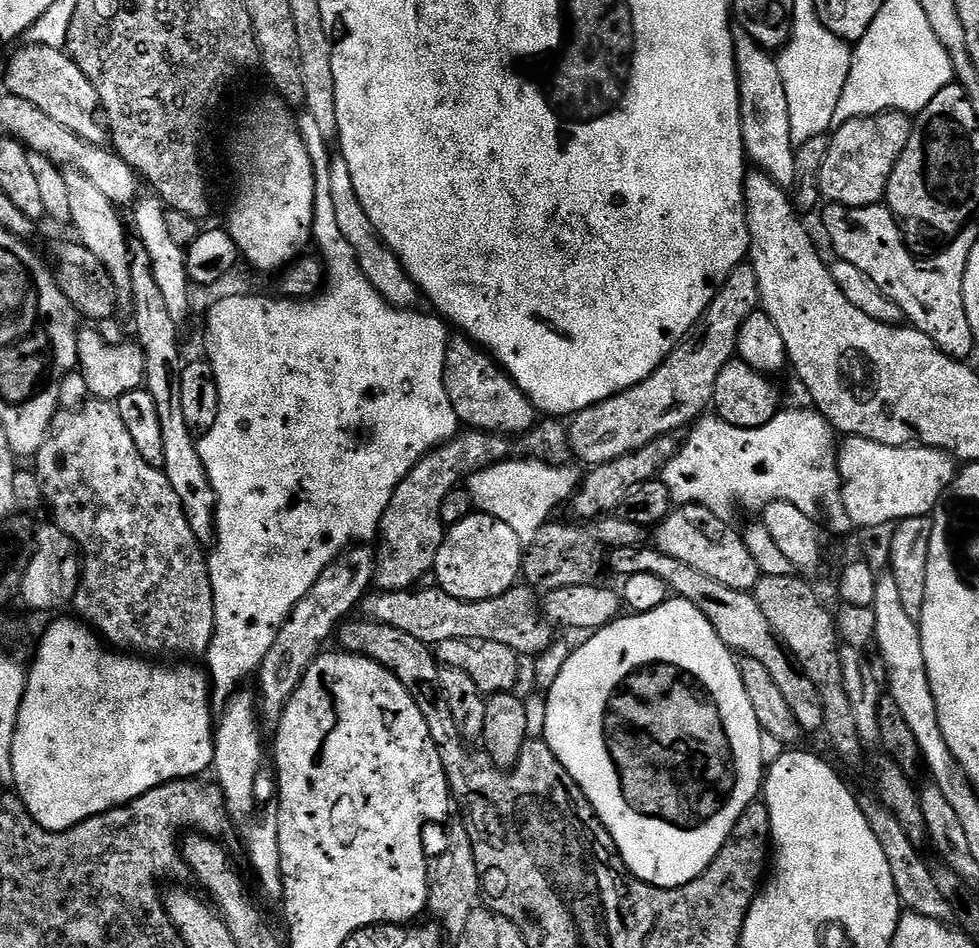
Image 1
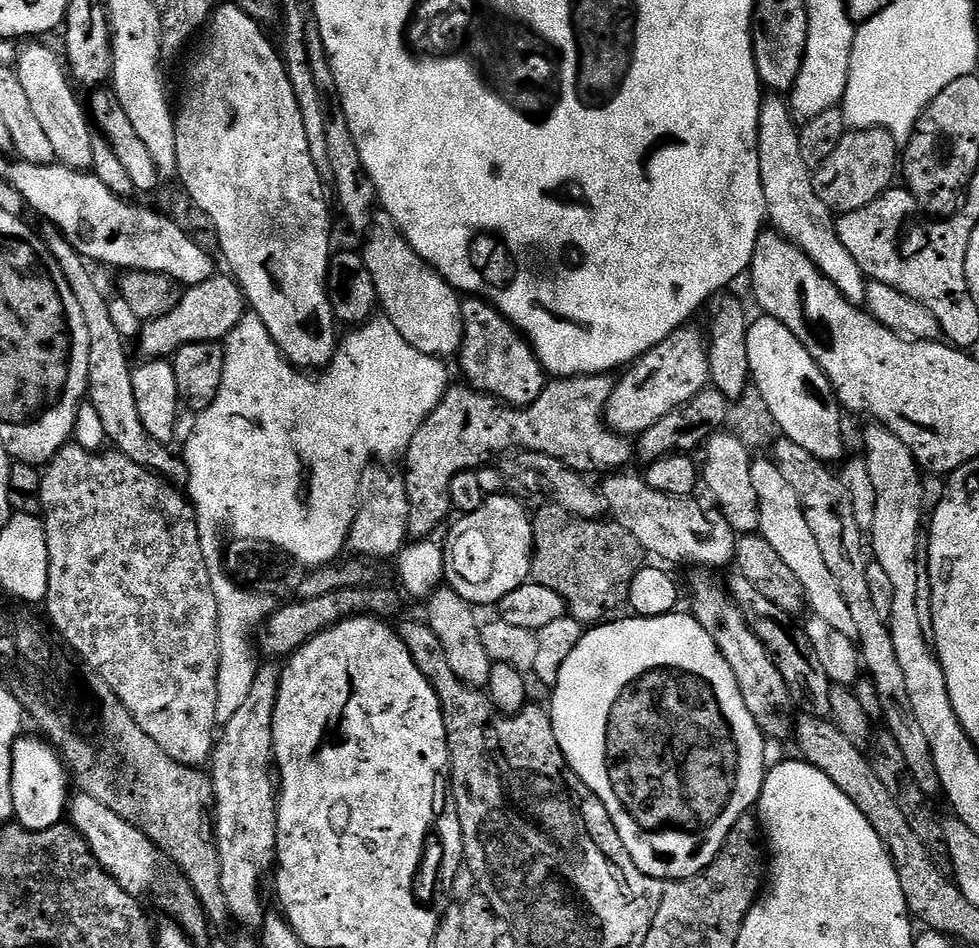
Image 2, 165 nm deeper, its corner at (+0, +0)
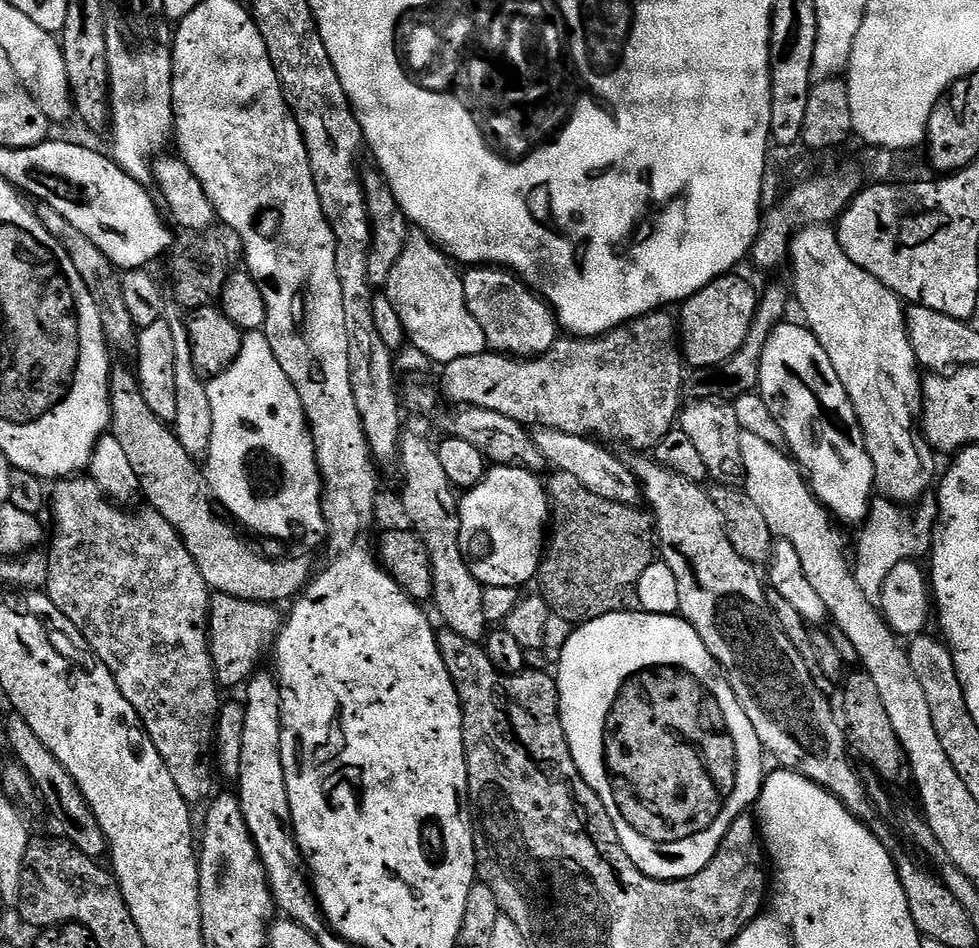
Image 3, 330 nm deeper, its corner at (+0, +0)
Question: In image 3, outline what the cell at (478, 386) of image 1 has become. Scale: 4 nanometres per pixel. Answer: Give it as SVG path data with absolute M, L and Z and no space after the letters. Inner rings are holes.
M472 266L463 273L466 306L474 314L491 351L501 356L535 358L556 347L562 329L547 300L533 292L515 272L495 266Z

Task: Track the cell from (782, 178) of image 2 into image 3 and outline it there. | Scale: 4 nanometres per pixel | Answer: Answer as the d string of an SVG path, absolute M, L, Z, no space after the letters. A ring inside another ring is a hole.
M817 226L814 228L803 228L800 232L795 233L792 237L792 246L790 249L790 265L791 264L792 280L796 283L796 292L794 288L795 303L796 300L800 303L800 308L804 311L804 317L802 317L803 323L814 334L814 338L818 338L818 342L826 350L826 354L830 354L830 362L834 362L834 370L838 373L838 378L842 378L842 386L846 386L846 394L854 406L854 414L858 418L860 429L864 435L866 450L874 462L874 474L876 475L875 487L878 489L879 495L883 497L883 499L891 500L901 506L908 506L913 502L919 501L921 499L919 496L932 484L932 475L936 472L935 458L937 459L937 457L934 455L932 445L928 443L922 431L920 421L924 406L922 369L916 362L914 346L908 337L908 321L906 319L905 305L902 303L900 297L895 296L885 284L878 282L878 278L874 278L866 270L862 270L862 266L858 266L850 259L846 254L846 250L840 245L840 239L836 237L836 233L831 227Z

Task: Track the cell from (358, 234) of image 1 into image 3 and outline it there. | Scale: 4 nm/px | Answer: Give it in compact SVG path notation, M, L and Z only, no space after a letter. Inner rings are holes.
M409 235L402 258L394 262L386 285L390 306L398 310L407 343L416 348L433 365L443 366L454 358L482 354L488 348L486 334L466 306L464 282L457 265L449 260L427 236Z

